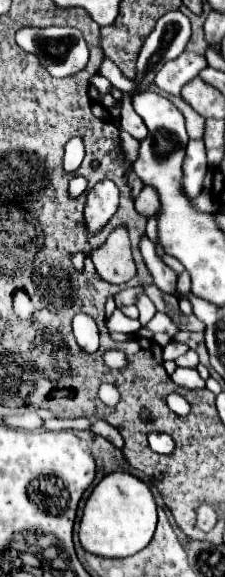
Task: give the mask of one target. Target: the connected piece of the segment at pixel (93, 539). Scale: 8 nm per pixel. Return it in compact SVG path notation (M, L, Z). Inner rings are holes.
M110 473L92 491L80 519L80 545L100 557L130 557L142 551L156 529L156 501L150 487L130 473Z

